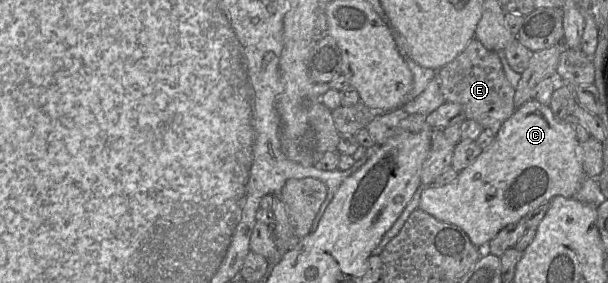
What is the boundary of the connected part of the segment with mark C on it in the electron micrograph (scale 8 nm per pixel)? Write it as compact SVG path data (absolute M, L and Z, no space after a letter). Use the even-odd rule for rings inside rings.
M530 99L501 125L492 144L458 177L444 186L428 186L421 194L419 208L436 219L460 227L478 248L487 249L488 242L505 226L515 223L528 212L555 196L571 198L586 177L580 161L580 142L566 121L554 117L549 106Z

